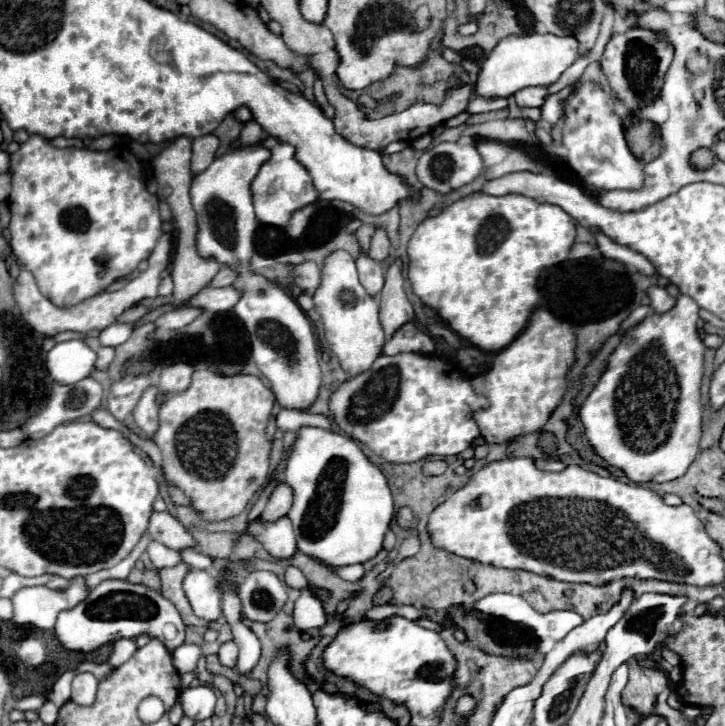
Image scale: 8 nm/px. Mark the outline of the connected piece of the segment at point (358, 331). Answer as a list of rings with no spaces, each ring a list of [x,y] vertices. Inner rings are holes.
[[[334,250],[334,252],[330,252],[324,258],[320,286],[316,288],[316,292],[314,292],[312,298],[314,298],[314,308],[316,308],[316,312],[322,318],[322,324],[324,324],[324,332],[326,332],[326,340],[330,344],[330,350],[340,360],[340,366],[344,368],[344,372],[348,372],[350,376],[356,376],[356,374],[368,370],[368,366],[372,366],[372,362],[380,356],[380,346],[384,344],[384,330],[382,330],[380,320],[378,320],[378,296],[370,296],[360,286],[354,258],[348,252]]]

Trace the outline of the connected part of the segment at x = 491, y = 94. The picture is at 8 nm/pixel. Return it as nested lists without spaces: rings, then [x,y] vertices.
[[[510,34],[502,38],[490,52],[490,56],[480,66],[474,92],[482,98],[510,98],[518,90],[526,86],[550,86],[554,84],[562,72],[574,64],[578,58],[578,42],[576,38],[556,38],[552,34],[530,34],[518,36]]]

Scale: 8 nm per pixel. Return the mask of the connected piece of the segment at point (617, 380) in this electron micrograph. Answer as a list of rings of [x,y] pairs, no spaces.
[[[678,294],[676,304],[664,314],[648,314],[636,328],[628,330],[616,350],[608,356],[606,368],[584,400],[578,418],[584,426],[584,436],[592,444],[594,452],[610,466],[624,470],[624,474],[638,484],[644,482],[668,482],[686,474],[688,466],[698,454],[702,402],[700,386],[704,376],[704,350],[698,336],[698,306],[686,296]]]

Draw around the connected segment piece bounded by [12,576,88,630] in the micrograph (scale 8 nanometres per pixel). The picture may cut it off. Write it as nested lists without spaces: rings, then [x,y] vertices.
[[[76,578],[70,582],[66,590],[50,590],[46,586],[34,586],[34,588],[20,588],[12,596],[12,622],[14,624],[26,624],[42,630],[52,630],[56,622],[56,614],[60,610],[68,610],[80,602],[88,594],[84,578]]]

